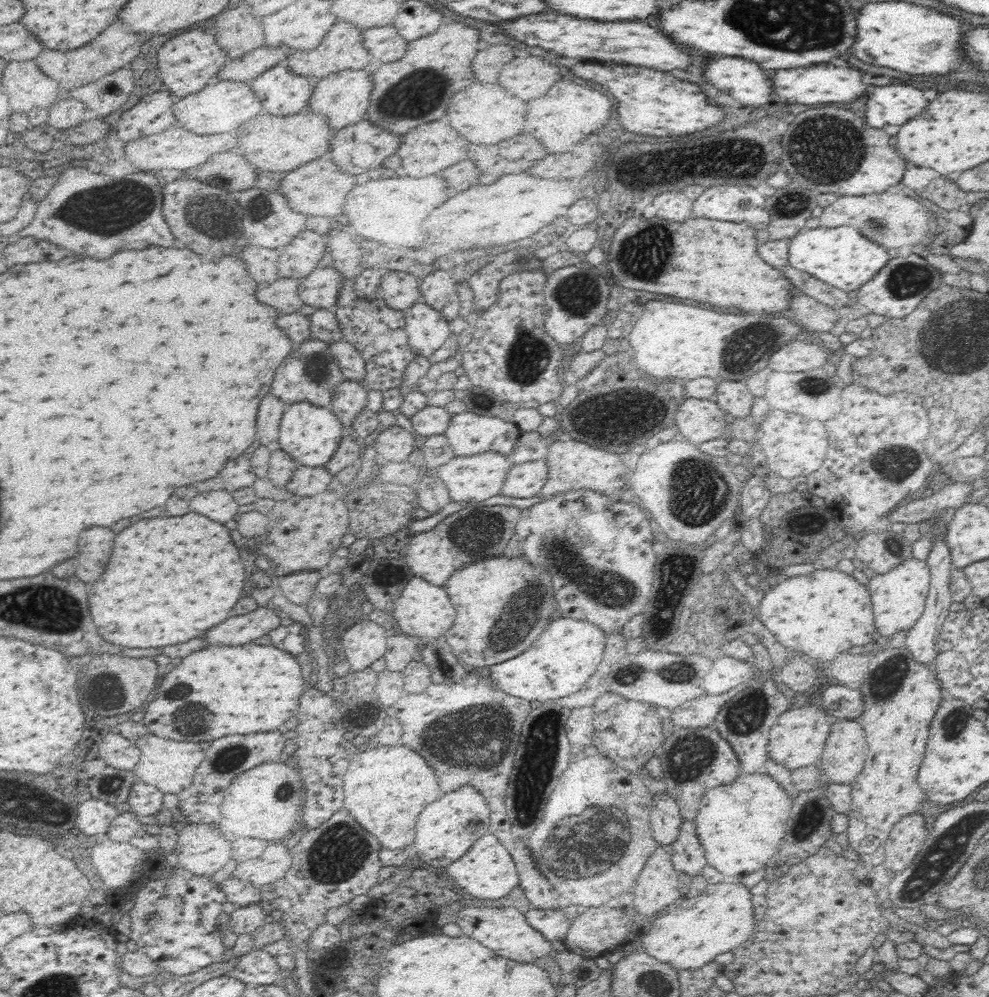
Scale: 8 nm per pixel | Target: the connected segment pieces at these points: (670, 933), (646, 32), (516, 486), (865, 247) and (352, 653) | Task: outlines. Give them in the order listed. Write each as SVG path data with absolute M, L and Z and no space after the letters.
M710 884L700 896L696 896L696 898L686 898L686 896L683 896L681 900L684 900L684 902L682 902L680 906L676 906L676 908L670 906L670 910L668 910L664 916L659 915L660 918L655 918L647 923L641 932L640 945L638 947L644 954L656 958L659 962L670 966L673 970L678 972L680 970L700 970L700 968L706 966L706 964L714 962L716 956L733 951L738 944L742 944L742 942L746 941L746 938L748 938L750 932L752 932L752 928L756 926L756 924L754 924L754 910L752 910L752 904L750 904L750 892L748 892L748 888L746 888L744 884Z
M536 14L508 22L502 26L502 30L528 46L540 46L570 58L600 60L614 64L622 62L622 64L646 66L652 70L666 70L666 72L674 68L692 66L690 54L682 52L678 44L674 44L664 32L656 30L648 22L594 22L594 20L580 20L568 14Z
M546 459L521 465L513 463L500 495L506 502L514 504L517 504L520 499L539 496L546 485L548 474Z
M846 226L804 228L788 241L790 242L788 256L792 267L801 274L802 272L812 274L816 279L831 284L850 296L866 282L872 281L892 257L884 246L864 238L854 228Z
M350 622L350 627L342 637L342 646L344 646L344 652L350 666L354 670L364 670L379 658L387 657L388 642L386 642L386 636L388 636L386 625L379 625L377 622Z

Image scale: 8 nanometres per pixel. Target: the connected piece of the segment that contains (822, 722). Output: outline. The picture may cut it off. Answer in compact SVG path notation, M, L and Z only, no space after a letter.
M819 701L816 702L818 704L814 706L788 708L770 728L767 755L777 764L784 764L788 770L818 764L816 760L824 752L824 742L830 734L830 716L821 708Z

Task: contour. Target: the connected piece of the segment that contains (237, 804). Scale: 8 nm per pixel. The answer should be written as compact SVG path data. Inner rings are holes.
M282 760L284 764L259 764L246 774L234 778L226 790L222 802L222 826L230 828L229 834L242 834L242 838L266 838L270 844L284 843L290 830L298 826L298 810L302 810L303 779L290 760ZM284 838L284 840L282 840Z

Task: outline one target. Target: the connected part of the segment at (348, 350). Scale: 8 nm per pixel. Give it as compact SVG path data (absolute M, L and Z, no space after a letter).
M346 342L329 343L325 346L327 354L339 362L342 377L346 380L363 382L367 372L365 360L353 346Z

